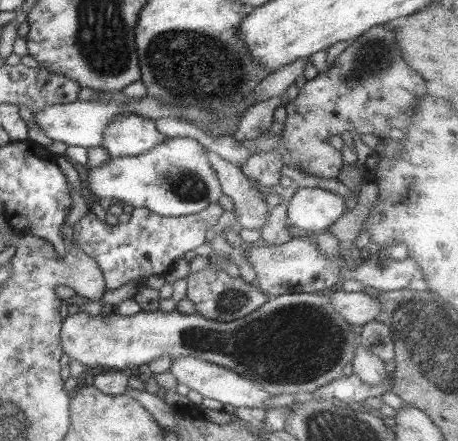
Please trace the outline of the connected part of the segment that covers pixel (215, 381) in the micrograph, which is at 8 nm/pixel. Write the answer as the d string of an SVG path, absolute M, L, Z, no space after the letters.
M180 356L180 358L171 359L168 371L180 384L185 384L189 389L198 392L200 396L217 400L222 405L235 406L235 408L240 406L263 408L262 402L270 398L270 394L264 392L264 389L254 384L253 381L246 380L228 368L222 368L192 356Z

